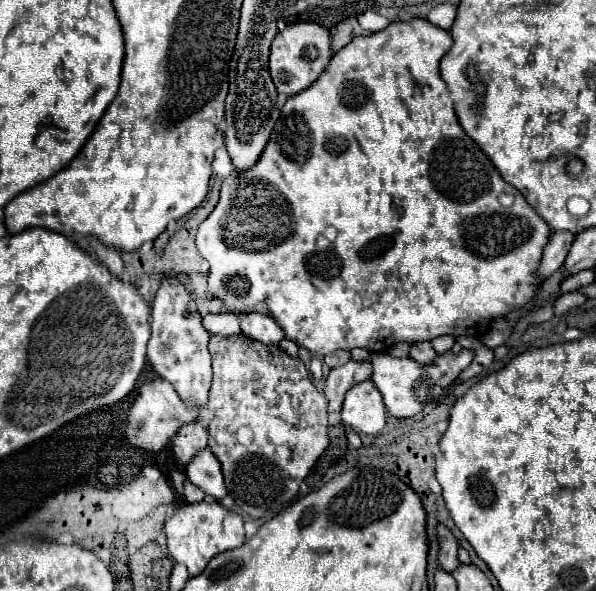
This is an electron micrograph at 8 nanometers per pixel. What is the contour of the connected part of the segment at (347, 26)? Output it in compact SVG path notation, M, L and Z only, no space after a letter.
M346 19L346 21L340 21L336 25L336 29L332 31L332 43L334 43L334 51L342 49L348 41L352 41L354 37L358 35L364 35L366 31L360 27L360 23L356 19Z

